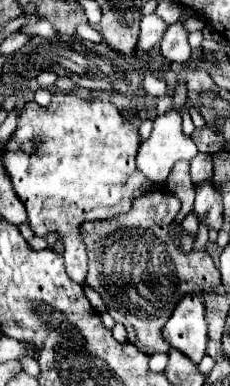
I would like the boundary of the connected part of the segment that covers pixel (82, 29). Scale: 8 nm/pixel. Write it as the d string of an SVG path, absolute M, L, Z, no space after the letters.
M89 23L79 24L76 28L75 36L76 38L81 38L81 40L89 40L95 43L100 42L102 39L101 34L91 28Z

